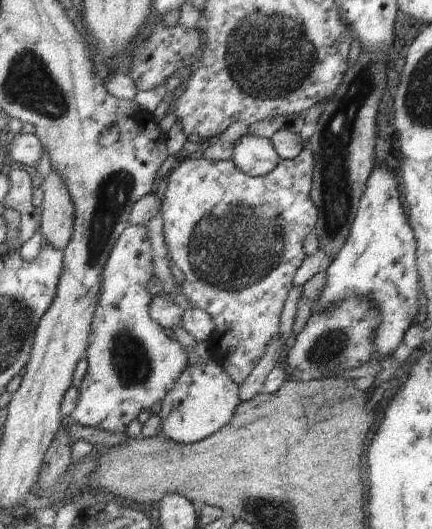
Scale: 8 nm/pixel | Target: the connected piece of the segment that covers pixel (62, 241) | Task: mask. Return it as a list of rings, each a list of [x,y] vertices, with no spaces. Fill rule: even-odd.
[[[55,169],[45,178],[41,185],[45,196],[41,210],[44,213],[42,219],[43,235],[47,244],[55,246],[57,249],[65,251],[72,243],[76,228],[76,205],[70,192],[68,183],[65,183],[63,176]]]

